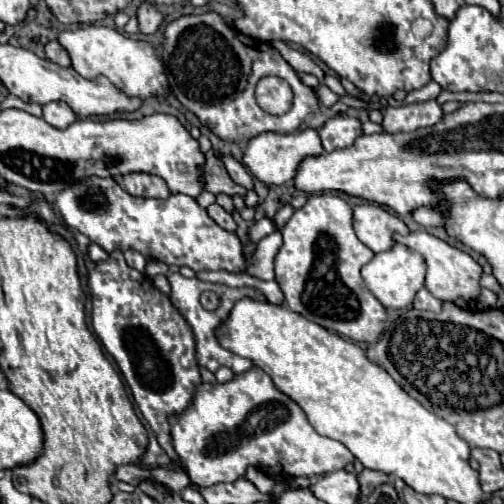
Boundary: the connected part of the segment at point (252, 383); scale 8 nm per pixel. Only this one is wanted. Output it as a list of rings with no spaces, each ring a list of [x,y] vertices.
[[[260,368],[238,374],[226,384],[200,384],[192,406],[184,414],[170,418],[170,424],[174,448],[190,480],[198,486],[234,482],[244,478],[248,466],[258,466],[276,480],[322,476],[344,468],[346,446],[320,436],[304,410],[282,394]]]

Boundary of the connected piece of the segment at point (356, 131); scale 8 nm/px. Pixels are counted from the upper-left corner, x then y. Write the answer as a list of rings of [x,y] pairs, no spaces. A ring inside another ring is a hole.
[[[336,114],[328,122],[324,122],[318,134],[326,152],[332,152],[336,148],[348,148],[358,136],[362,136],[362,122],[348,114]]]

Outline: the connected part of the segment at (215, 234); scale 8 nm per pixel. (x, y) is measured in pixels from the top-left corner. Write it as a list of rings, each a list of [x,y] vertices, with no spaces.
[[[84,178],[80,182],[74,182],[72,186],[66,186],[60,190],[60,194],[54,196],[54,204],[64,220],[66,226],[86,234],[90,242],[98,244],[106,252],[112,250],[138,250],[144,254],[146,260],[160,260],[166,264],[176,266],[190,266],[194,272],[200,270],[228,270],[228,272],[246,272],[248,262],[242,254],[242,242],[234,232],[222,230],[204,208],[198,206],[198,202],[186,194],[170,194],[166,200],[154,200],[154,198],[136,198],[130,196],[114,178]]]

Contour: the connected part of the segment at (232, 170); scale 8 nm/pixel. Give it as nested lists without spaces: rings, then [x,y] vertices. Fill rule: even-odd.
[[[224,156],[222,162],[224,162],[230,178],[232,178],[238,186],[242,186],[242,188],[246,188],[246,190],[252,190],[252,176],[246,172],[246,168],[244,168],[238,160],[234,160],[234,158],[230,158],[230,156]]]

